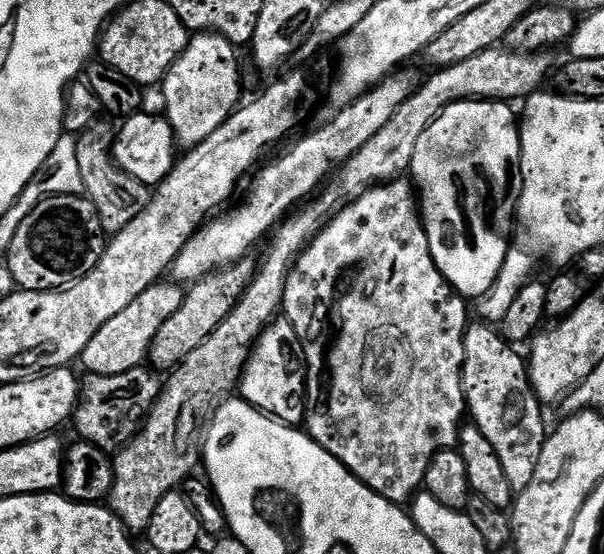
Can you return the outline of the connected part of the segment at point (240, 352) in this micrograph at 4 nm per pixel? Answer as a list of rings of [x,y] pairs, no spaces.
[[[497,47],[470,55],[470,59],[464,59],[450,68],[435,70],[431,74],[433,77],[425,85],[423,82],[410,99],[394,111],[390,123],[386,123],[386,127],[382,127],[370,143],[363,145],[350,160],[344,162],[340,182],[330,189],[325,188],[315,200],[305,204],[279,226],[264,262],[259,262],[255,279],[248,284],[248,290],[234,311],[222,319],[218,331],[214,331],[202,347],[186,355],[180,366],[167,374],[156,406],[148,413],[148,420],[140,426],[134,440],[115,454],[110,508],[129,531],[136,535],[143,534],[150,519],[154,519],[154,507],[158,507],[165,495],[201,468],[206,426],[221,402],[237,392],[252,348],[264,334],[266,326],[277,320],[281,312],[292,266],[333,214],[349,201],[361,197],[369,187],[403,178],[411,170],[414,147],[418,147],[422,131],[426,131],[426,127],[435,117],[442,115],[446,107],[459,101],[516,103],[519,97],[531,98],[543,86],[540,84],[547,79],[548,72],[549,77],[553,72],[552,61],[548,57],[551,56],[547,52],[514,53],[507,47]]]

